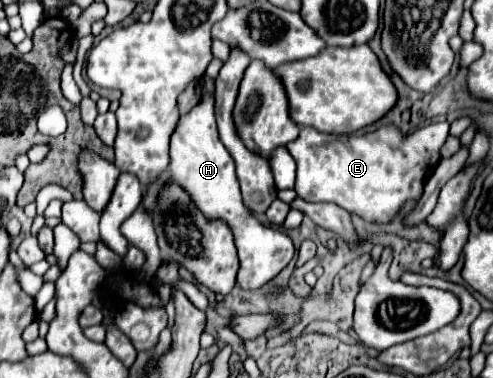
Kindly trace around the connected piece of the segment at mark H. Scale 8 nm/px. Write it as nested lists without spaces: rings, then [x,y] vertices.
[[[204,75],[200,85],[204,87],[206,95],[188,115],[180,117],[180,123],[170,139],[168,171],[172,173],[172,179],[190,195],[196,209],[208,221],[218,219],[228,223],[240,257],[238,285],[244,291],[254,291],[266,285],[268,281],[272,281],[290,263],[296,249],[286,233],[262,225],[254,217],[254,213],[244,205],[236,171],[234,171],[234,159],[218,139],[218,129],[214,119],[214,81]]]

